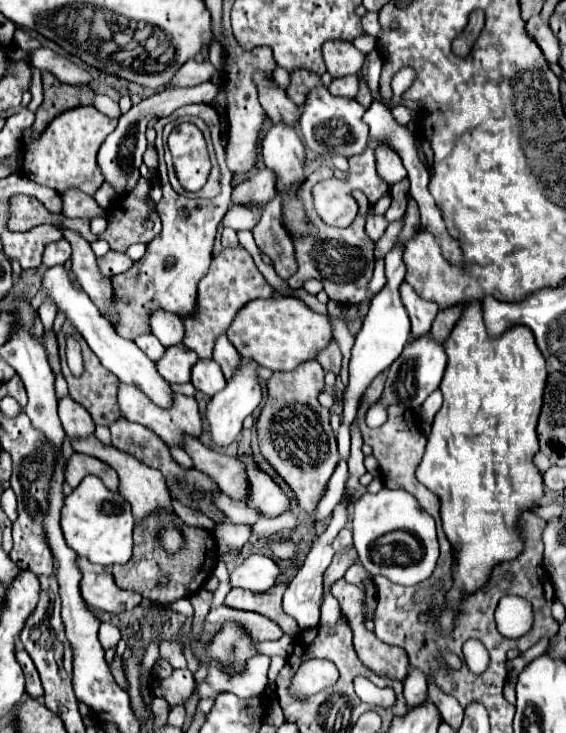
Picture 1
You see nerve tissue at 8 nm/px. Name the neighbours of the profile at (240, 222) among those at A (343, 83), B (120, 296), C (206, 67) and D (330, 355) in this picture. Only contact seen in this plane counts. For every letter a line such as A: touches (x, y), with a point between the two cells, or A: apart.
A: apart
B: touches (225, 214)
C: apart
D: apart

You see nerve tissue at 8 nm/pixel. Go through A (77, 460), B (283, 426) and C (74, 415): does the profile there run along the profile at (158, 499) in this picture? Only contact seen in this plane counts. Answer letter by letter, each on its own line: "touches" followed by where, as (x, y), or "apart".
A: touches (103, 462)
B: apart
C: touches (82, 437)

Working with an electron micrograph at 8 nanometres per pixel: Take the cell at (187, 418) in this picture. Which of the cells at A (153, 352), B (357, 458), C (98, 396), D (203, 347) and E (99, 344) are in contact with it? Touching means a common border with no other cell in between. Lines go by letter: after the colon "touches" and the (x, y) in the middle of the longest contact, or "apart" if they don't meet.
A: apart
B: apart
C: touches (116, 401)
D: apart
E: touches (148, 396)

